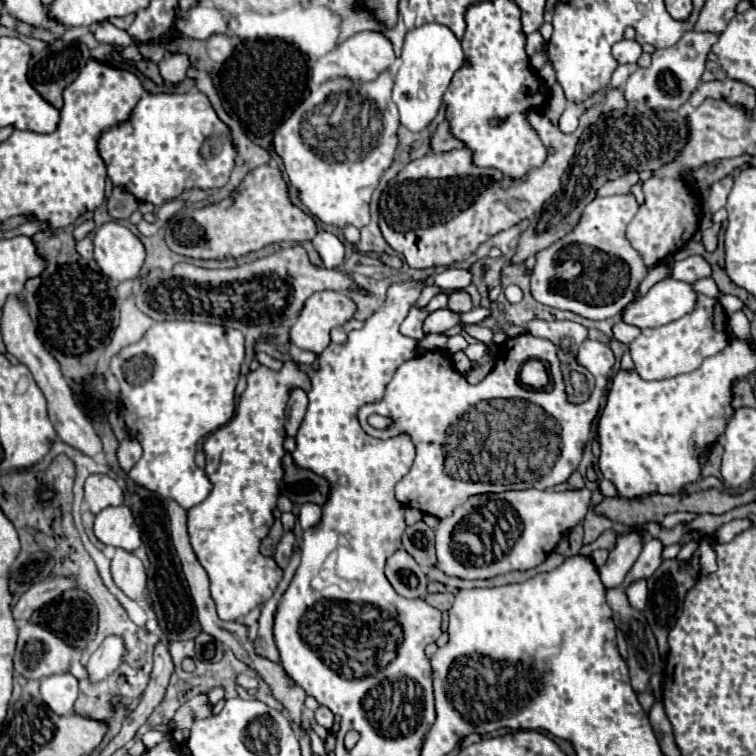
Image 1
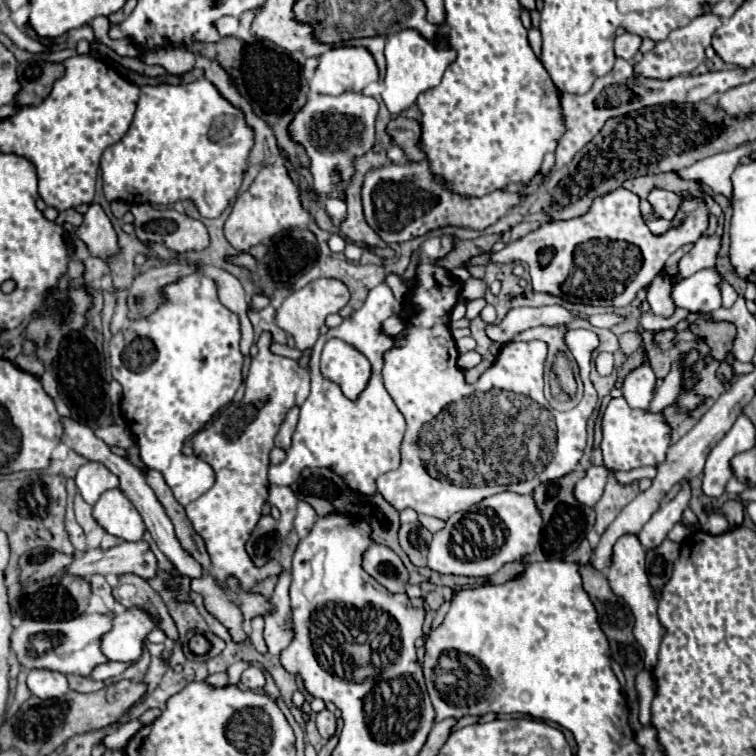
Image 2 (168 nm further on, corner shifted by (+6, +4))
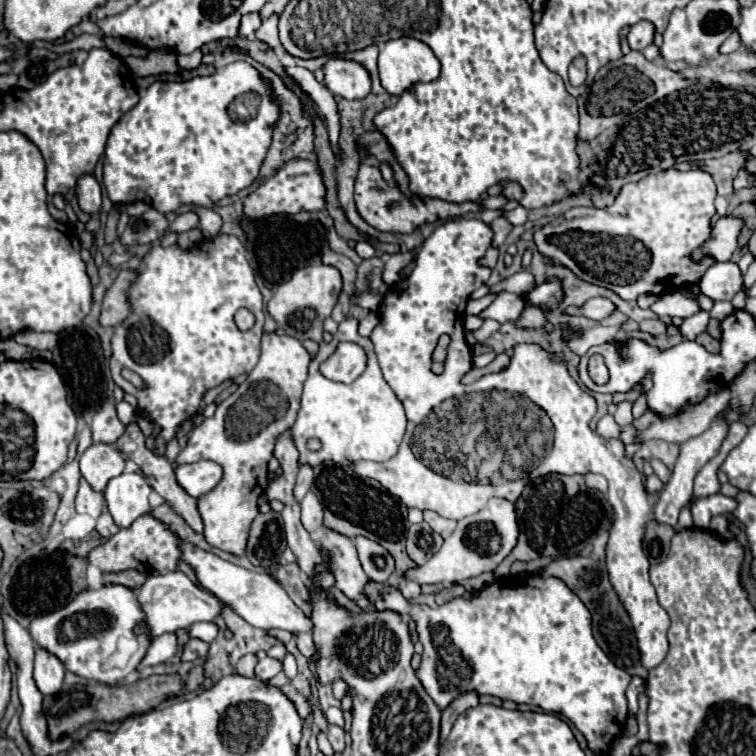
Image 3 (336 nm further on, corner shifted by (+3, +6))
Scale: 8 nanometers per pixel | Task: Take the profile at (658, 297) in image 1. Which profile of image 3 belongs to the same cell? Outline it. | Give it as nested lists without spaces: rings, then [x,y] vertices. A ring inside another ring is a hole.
[[[715,262],[703,272],[699,280],[701,294],[711,298],[713,302],[731,300],[741,290],[741,286],[743,286],[741,270],[733,262]]]

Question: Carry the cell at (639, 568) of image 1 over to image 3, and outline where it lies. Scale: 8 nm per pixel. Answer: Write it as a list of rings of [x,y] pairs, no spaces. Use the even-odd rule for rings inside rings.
[[[719,414],[719,416],[711,422],[711,426],[709,426],[701,436],[691,438],[691,440],[687,440],[687,442],[681,444],[681,454],[679,454],[677,464],[675,464],[675,468],[673,468],[673,476],[671,476],[669,484],[663,488],[663,492],[659,494],[659,500],[657,500],[655,506],[653,506],[653,520],[655,520],[655,522],[667,524],[667,526],[673,528],[675,527],[675,524],[678,523],[679,512],[693,500],[691,488],[693,488],[693,480],[695,480],[699,468],[703,468],[703,464],[707,464],[707,462],[717,454],[717,450],[719,450],[723,438],[727,436],[727,428],[729,428],[729,426],[723,422],[723,418],[721,418],[721,414]]]

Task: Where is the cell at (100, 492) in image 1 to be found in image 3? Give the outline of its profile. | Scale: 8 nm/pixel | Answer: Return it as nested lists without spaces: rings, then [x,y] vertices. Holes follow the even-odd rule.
[[[93,444],[79,460],[81,474],[95,492],[103,492],[107,482],[125,468],[125,456],[113,444]]]

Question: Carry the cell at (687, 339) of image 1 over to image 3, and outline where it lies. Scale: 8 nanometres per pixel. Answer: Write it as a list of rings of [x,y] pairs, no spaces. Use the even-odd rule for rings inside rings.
[[[623,400],[623,402],[619,402],[617,412],[613,414],[613,416],[615,416],[615,422],[617,422],[619,426],[629,426],[629,424],[633,422],[633,414],[631,414],[631,410],[633,410],[633,402],[631,402],[631,400]]]

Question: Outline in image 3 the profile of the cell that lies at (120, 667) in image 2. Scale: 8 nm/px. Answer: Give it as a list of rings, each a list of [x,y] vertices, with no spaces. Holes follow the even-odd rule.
[[[161,634],[151,642],[151,648],[147,650],[147,656],[141,660],[141,666],[153,666],[169,660],[177,654],[177,638],[175,634]]]

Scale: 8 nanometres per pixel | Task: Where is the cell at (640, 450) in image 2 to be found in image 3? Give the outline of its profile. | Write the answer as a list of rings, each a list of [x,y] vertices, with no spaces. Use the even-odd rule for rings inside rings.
[[[611,414],[603,416],[597,424],[597,434],[601,434],[603,438],[615,438],[619,440],[619,434],[621,434],[621,426],[615,424],[615,418]]]

